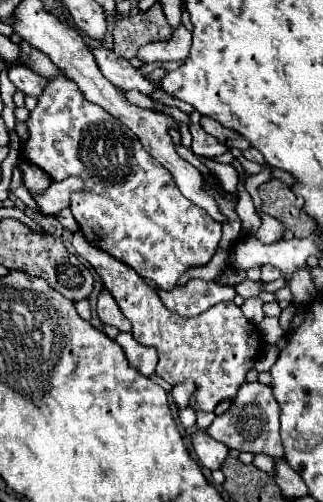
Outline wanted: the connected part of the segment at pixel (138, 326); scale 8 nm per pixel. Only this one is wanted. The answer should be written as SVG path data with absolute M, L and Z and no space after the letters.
M81 232L73 234L71 244L75 252L97 270L103 288L109 290L119 310L133 324L133 338L143 346L153 346L157 350L159 364L155 372L173 386L185 380L195 382L197 388L189 400L189 406L193 410L213 412L219 402L231 400L237 394L237 388L245 382L247 372L259 360L263 338L259 334L259 328L243 316L241 308L235 306L235 302L219 302L195 318L183 318L165 308L157 290L143 278L139 278L135 270L111 258L107 252L91 246Z

